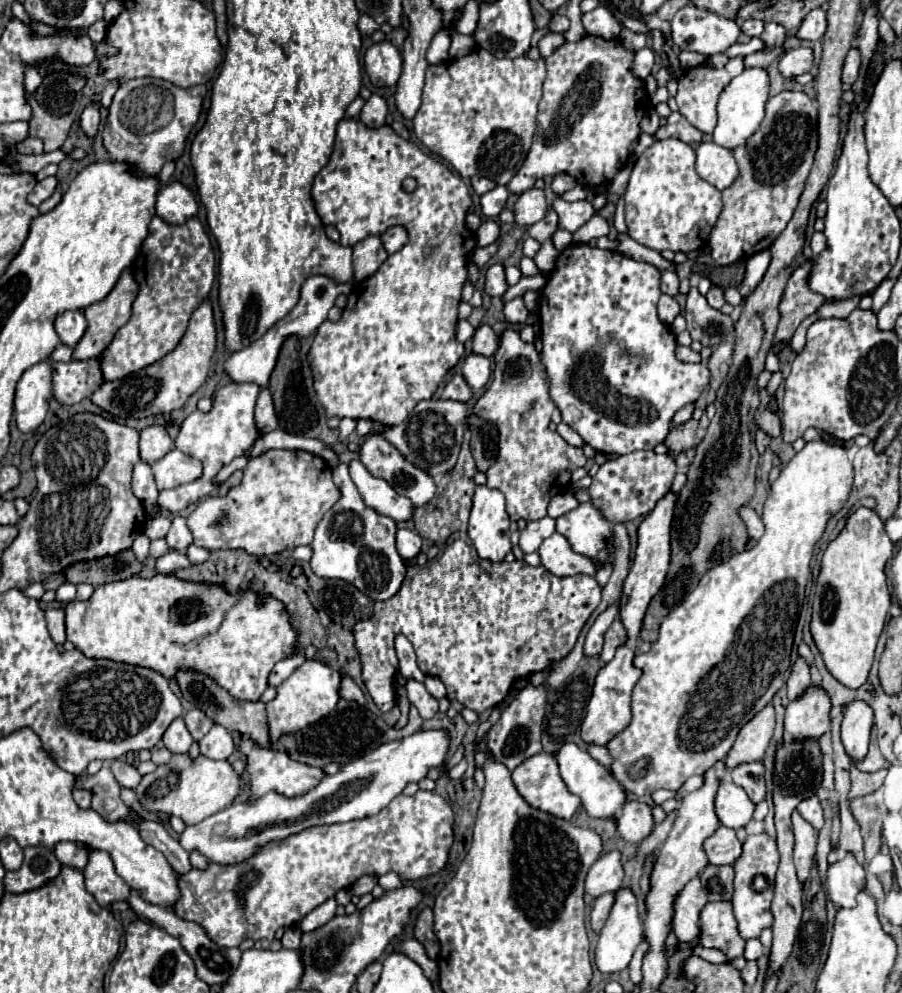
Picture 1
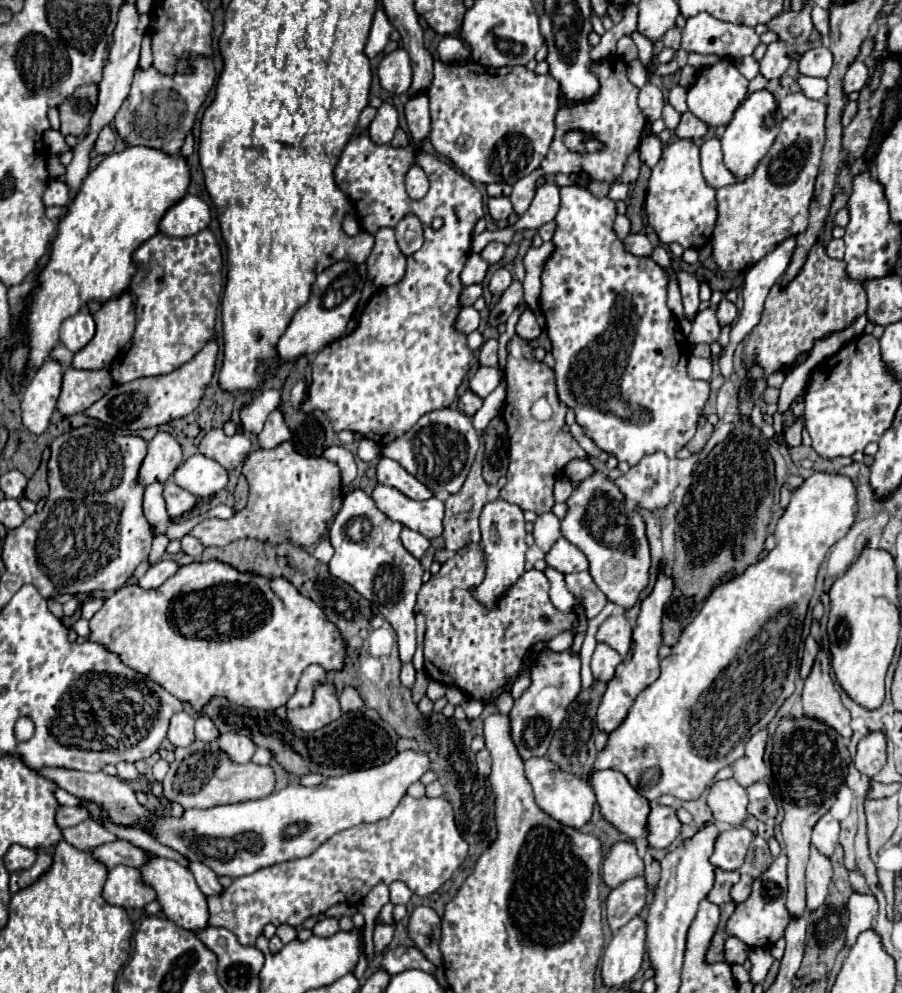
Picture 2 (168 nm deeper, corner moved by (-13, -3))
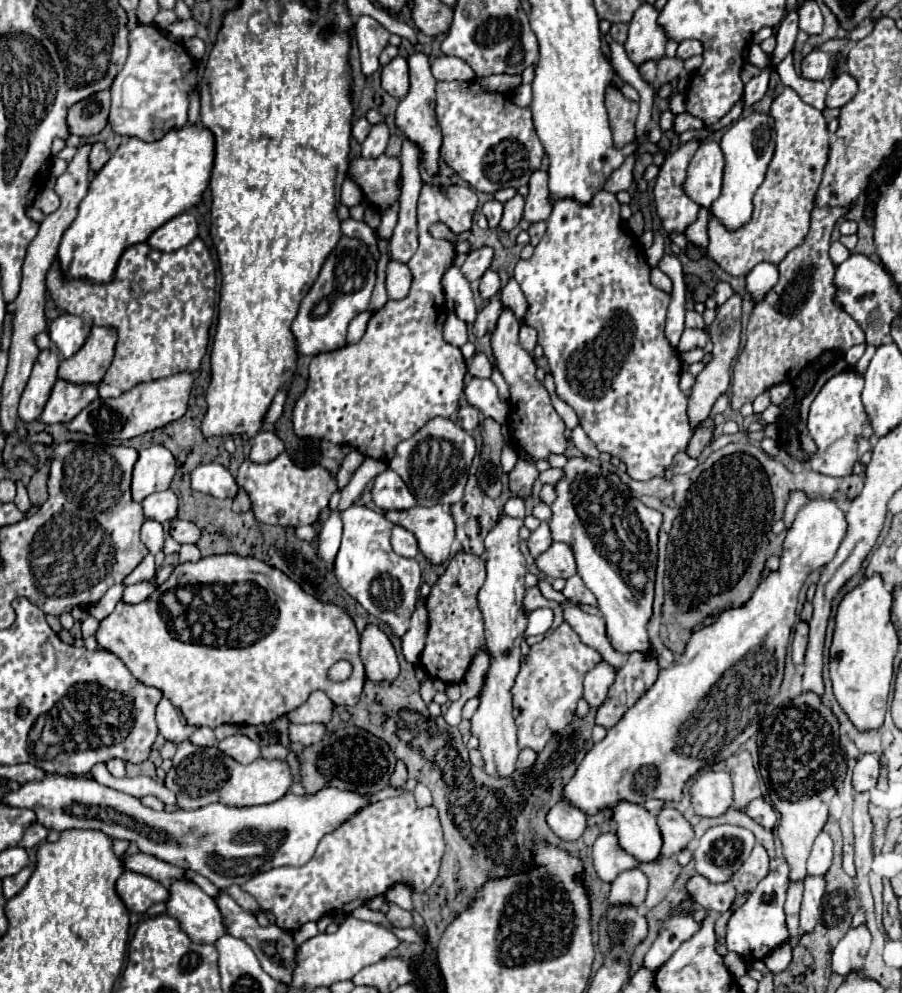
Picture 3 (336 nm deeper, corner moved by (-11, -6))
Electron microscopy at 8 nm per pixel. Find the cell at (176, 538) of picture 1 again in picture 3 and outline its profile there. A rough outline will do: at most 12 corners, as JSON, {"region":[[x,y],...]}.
{"region":[[182,544],[180,562],[198,562],[196,544]]}

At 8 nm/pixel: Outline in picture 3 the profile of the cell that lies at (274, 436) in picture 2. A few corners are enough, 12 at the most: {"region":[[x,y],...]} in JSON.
{"region":[[274,430],[252,440],[250,460],[270,462],[284,452]]}

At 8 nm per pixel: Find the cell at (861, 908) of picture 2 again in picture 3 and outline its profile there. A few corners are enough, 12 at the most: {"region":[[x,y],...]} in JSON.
{"region":[[852,926],[832,952],[832,970],[846,976],[864,966],[872,936]]}

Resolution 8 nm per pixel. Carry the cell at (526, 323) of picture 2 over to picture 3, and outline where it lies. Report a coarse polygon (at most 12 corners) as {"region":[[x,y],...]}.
{"region":[[520,326],[520,344],[532,354],[536,330]]}

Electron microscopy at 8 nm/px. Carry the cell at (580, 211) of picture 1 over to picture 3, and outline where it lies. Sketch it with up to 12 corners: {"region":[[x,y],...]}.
{"region":[[616,196],[516,264],[556,394],[632,480],[692,426]]}

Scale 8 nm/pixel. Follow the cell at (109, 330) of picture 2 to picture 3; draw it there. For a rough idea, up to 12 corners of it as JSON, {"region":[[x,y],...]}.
{"region":[[94,326],[86,344],[60,362],[58,376],[100,382],[114,358],[118,334]]}

